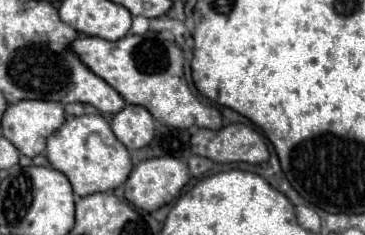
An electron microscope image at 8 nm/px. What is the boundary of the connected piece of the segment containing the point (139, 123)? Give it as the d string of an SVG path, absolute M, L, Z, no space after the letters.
M127 104L111 120L111 130L129 150L139 150L147 146L155 134L153 116L135 104Z

